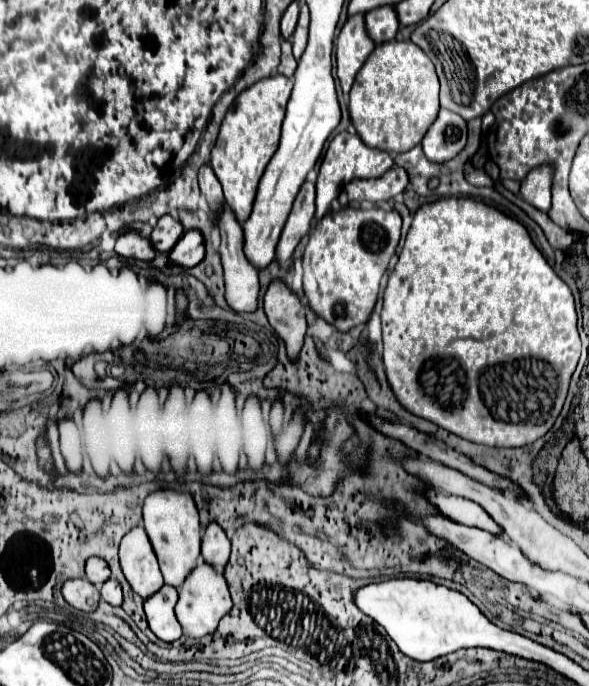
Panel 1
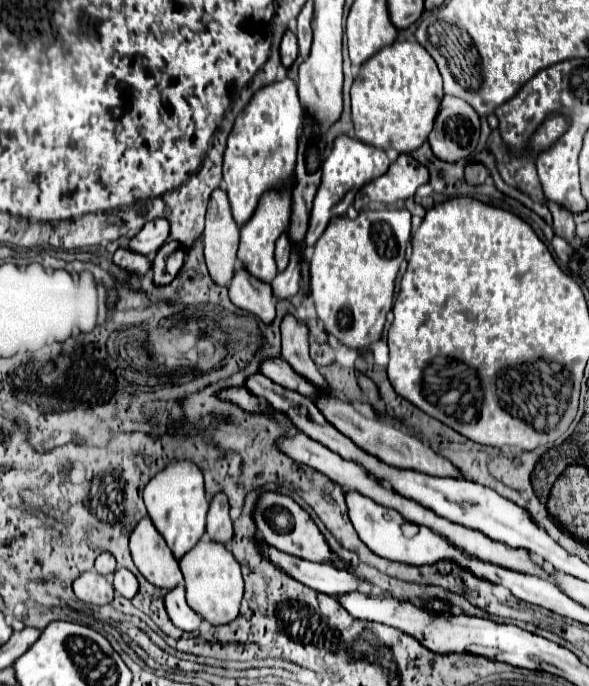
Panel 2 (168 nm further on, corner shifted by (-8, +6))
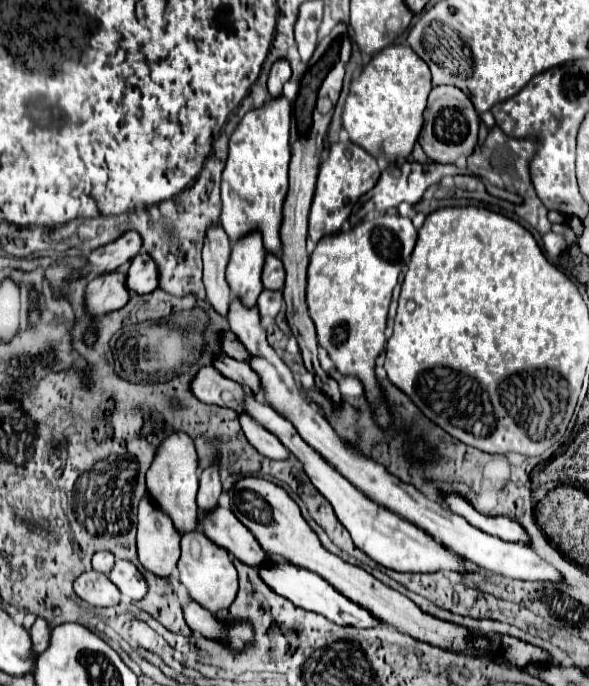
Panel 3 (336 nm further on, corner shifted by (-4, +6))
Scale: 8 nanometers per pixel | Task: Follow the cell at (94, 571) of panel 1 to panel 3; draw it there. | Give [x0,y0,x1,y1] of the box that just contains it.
[92,552,114,574]

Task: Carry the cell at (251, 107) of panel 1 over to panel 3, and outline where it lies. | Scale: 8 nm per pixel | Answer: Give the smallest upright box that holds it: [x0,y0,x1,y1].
[222,96,290,254]

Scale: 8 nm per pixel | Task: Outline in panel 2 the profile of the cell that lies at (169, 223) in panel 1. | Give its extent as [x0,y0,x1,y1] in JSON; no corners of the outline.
[130,218,170,256]

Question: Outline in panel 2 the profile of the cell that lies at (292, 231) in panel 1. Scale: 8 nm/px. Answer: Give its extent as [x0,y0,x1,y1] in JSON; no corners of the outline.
[276,232,292,272]

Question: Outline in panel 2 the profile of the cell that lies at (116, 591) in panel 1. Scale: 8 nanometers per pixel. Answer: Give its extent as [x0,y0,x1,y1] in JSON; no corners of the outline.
[114,568,138,600]

